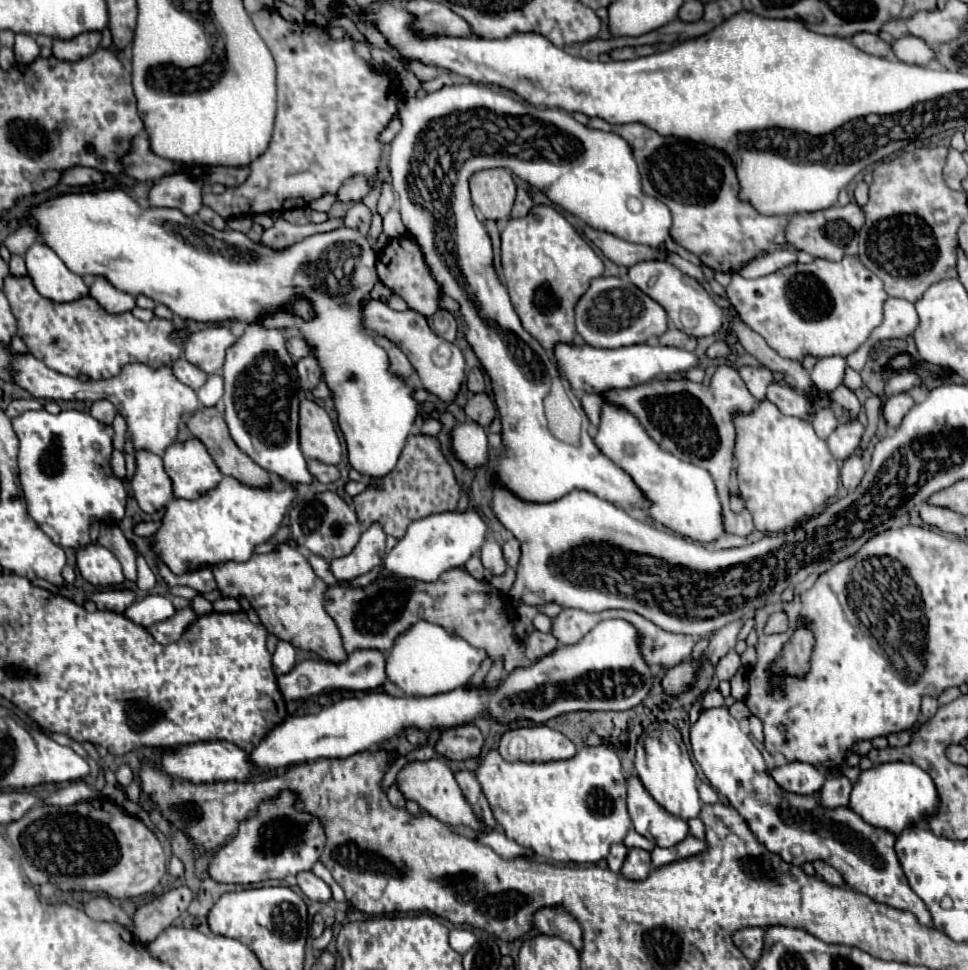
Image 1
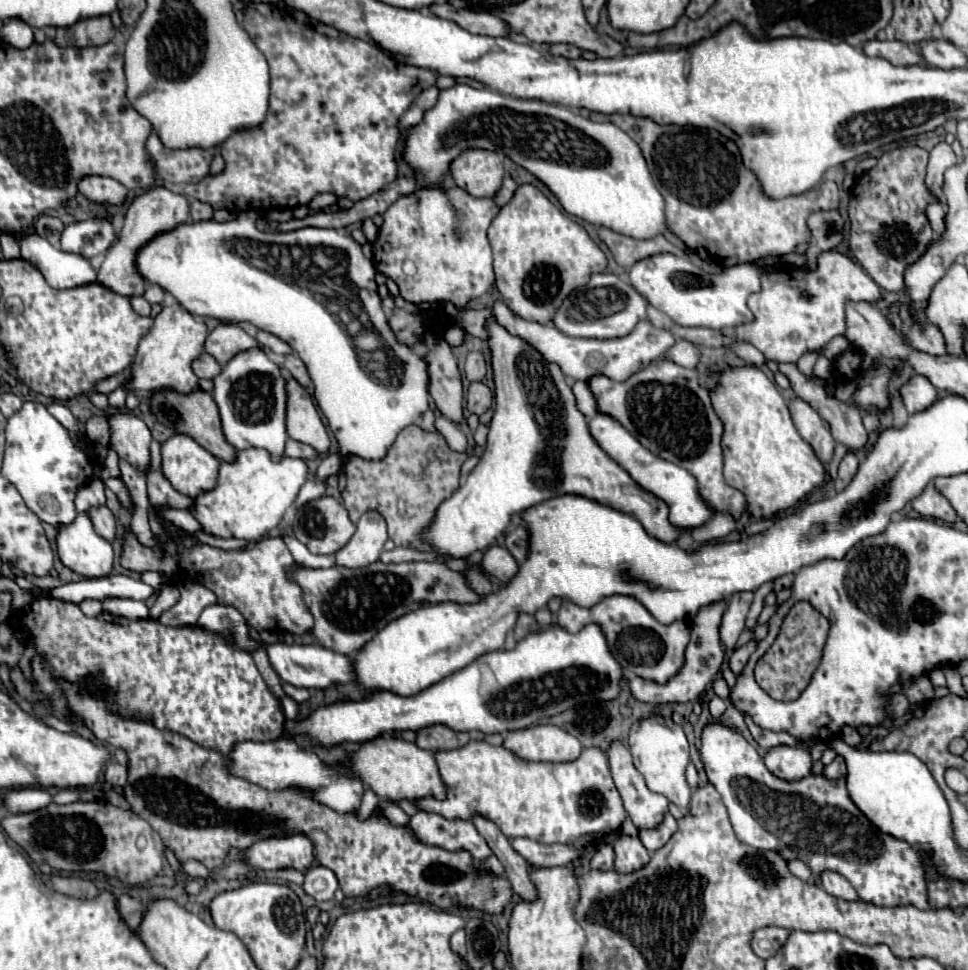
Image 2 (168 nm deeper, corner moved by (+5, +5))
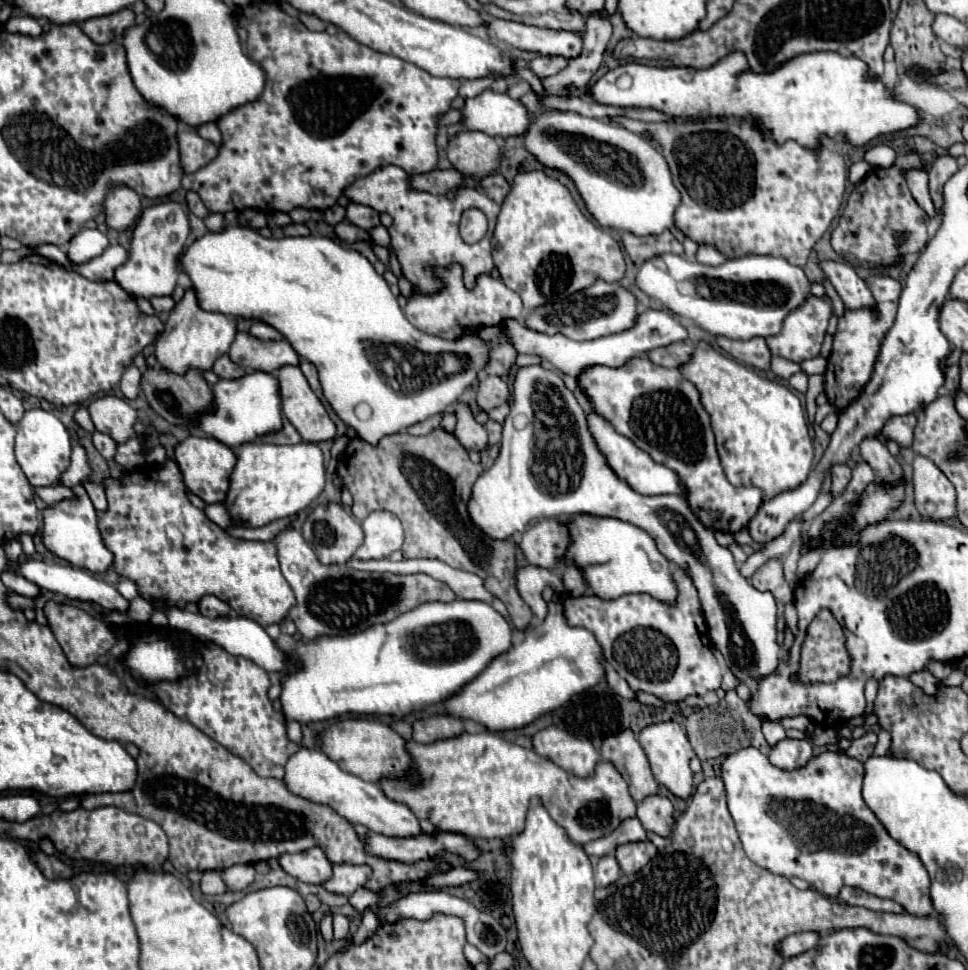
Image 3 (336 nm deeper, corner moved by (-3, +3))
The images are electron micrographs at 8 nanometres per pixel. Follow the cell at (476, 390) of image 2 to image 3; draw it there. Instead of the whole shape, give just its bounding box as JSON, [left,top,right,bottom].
[478,376,510,412]

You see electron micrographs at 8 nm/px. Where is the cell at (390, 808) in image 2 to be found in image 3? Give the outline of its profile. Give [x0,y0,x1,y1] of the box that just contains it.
[284,748,422,838]

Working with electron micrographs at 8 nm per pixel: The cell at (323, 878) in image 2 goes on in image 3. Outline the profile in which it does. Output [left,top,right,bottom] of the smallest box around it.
[324,864,372,896]

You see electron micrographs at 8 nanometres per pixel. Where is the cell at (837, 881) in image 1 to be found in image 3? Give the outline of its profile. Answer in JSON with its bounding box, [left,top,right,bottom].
[838,888,904,914]

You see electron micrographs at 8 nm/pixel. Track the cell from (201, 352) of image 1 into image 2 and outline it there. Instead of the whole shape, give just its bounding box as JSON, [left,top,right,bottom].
[204,324,258,366]

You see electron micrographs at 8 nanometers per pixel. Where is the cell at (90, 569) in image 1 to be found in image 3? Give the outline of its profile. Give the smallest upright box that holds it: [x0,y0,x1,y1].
[42,484,112,572]

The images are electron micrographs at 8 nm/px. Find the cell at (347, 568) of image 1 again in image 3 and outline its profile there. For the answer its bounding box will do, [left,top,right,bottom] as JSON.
[356,510,404,560]

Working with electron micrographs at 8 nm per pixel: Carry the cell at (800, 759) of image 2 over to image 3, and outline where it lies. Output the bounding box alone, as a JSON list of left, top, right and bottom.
[768,738,812,770]

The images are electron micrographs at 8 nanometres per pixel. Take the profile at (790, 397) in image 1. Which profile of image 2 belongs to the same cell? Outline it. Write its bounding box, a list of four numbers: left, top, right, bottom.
[788,398,836,462]

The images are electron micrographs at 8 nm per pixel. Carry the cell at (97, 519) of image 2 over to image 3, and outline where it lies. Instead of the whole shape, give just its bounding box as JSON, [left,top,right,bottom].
[82,480,108,510]

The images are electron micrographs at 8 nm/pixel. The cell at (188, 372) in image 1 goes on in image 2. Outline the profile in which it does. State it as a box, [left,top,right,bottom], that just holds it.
[192,354,222,378]

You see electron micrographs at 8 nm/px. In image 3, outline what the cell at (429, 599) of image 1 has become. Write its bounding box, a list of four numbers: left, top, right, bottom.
[274,526,456,640]

